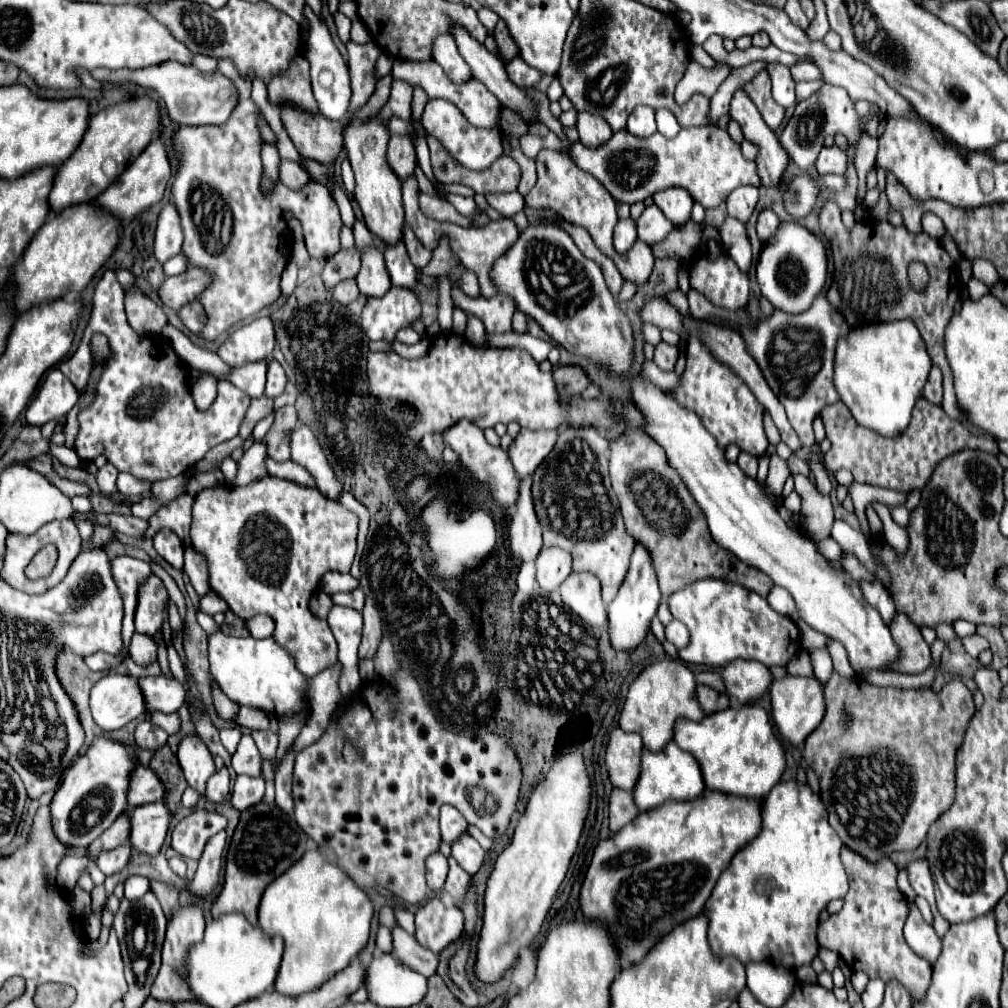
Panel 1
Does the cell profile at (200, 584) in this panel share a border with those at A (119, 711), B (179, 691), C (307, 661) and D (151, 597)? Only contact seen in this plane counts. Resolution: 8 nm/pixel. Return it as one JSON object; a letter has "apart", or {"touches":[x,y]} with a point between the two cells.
{"A":"apart","B":"apart","C":{"touches":[206,564]},"D":"apart"}

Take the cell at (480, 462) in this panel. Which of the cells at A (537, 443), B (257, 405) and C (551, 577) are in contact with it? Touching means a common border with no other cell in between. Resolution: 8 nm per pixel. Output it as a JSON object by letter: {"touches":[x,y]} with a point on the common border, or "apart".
{"A":{"touches":[512,465]},"B":"apart","C":"apart"}

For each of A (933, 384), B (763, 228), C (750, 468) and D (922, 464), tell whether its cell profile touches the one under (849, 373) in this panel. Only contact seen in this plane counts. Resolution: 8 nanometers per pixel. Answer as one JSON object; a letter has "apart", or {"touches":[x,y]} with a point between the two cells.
{"A":{"touches":[926,380]},"B":"apart","C":"apart","D":{"touches":[876,430]}}

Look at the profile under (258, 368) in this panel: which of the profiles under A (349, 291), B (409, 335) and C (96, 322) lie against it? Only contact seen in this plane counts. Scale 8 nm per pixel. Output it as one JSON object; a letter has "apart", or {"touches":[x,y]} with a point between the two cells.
{"A":"apart","B":"apart","C":{"touches":[237,387]}}

